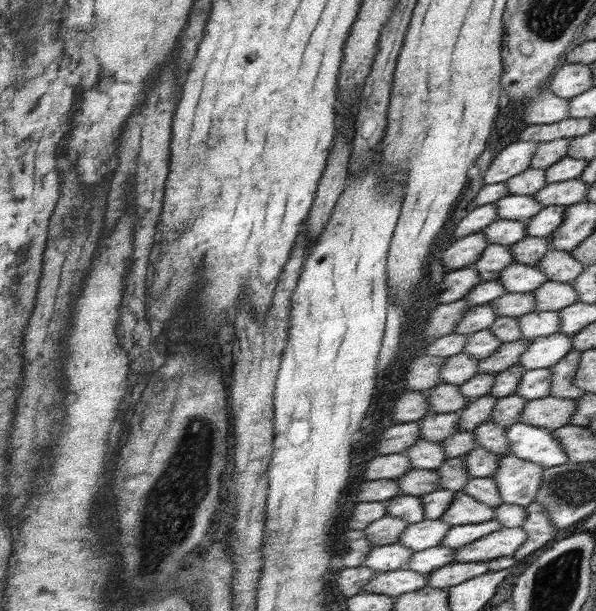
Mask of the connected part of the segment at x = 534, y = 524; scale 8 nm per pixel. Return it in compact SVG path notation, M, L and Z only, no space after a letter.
M536 501L525 506L528 516L522 524L522 529L526 531L526 542L518 546L513 556L516 560L526 558L532 552L536 552L542 546L548 546L550 540L556 538L558 528L552 525L550 514Z

